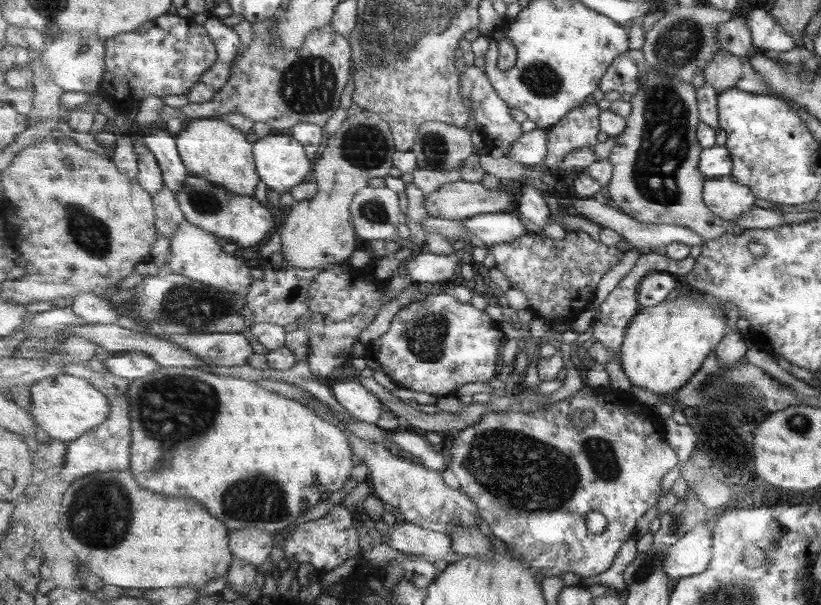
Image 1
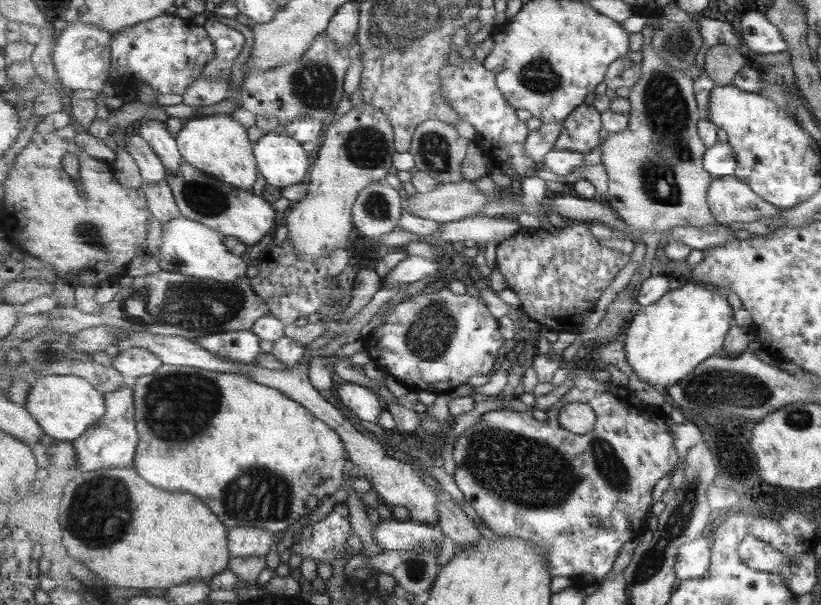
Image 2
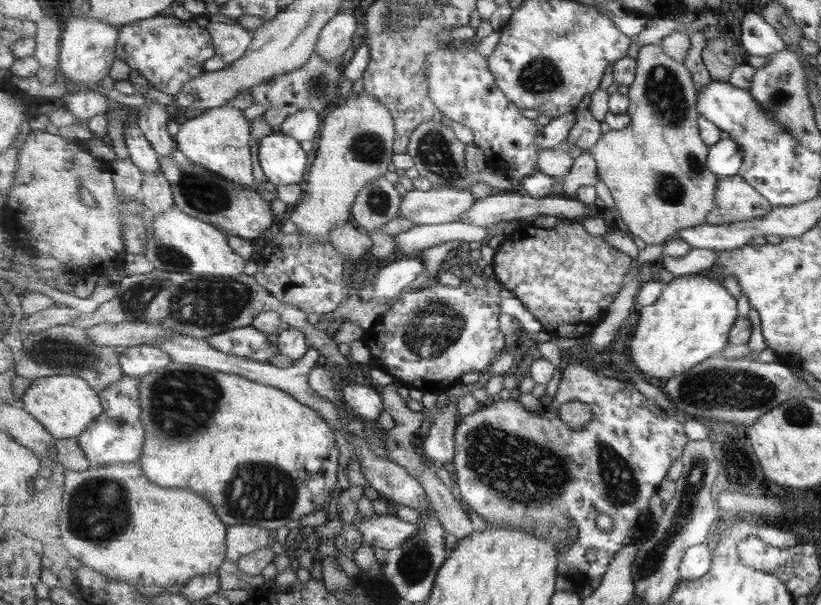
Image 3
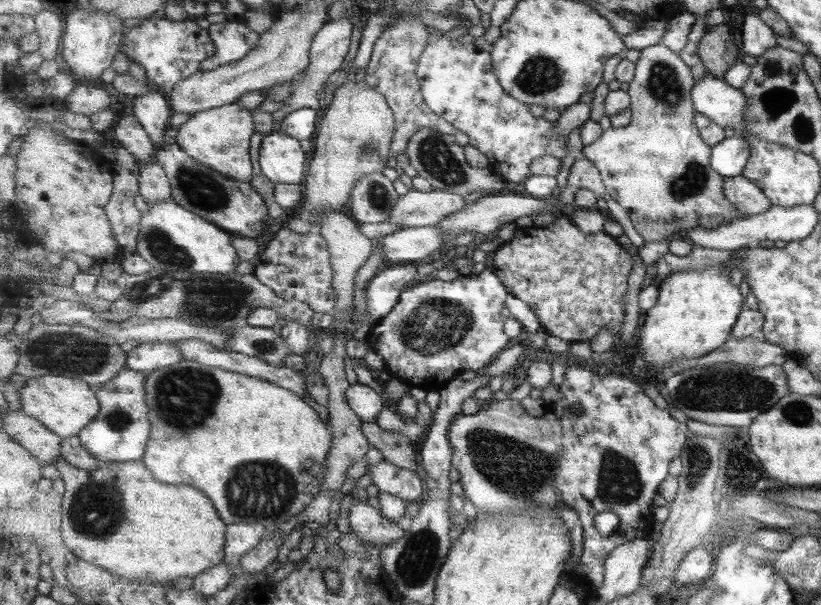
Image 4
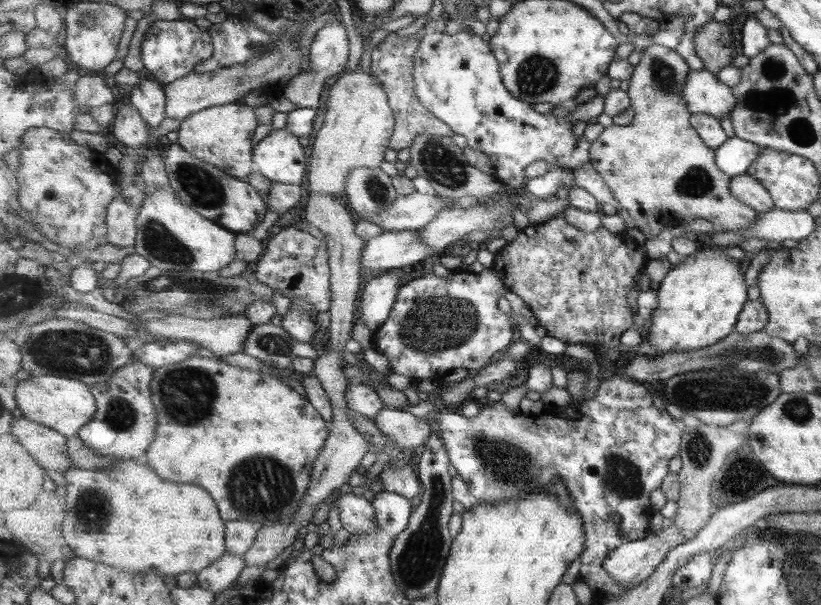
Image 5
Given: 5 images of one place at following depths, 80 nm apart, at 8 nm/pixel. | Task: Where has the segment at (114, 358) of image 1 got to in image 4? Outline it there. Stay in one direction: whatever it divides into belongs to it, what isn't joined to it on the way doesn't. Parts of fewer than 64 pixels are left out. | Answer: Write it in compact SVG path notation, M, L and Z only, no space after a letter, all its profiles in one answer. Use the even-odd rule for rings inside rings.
M171 342L143 343L127 352L127 356L126 368L147 374L184 359L181 351Z

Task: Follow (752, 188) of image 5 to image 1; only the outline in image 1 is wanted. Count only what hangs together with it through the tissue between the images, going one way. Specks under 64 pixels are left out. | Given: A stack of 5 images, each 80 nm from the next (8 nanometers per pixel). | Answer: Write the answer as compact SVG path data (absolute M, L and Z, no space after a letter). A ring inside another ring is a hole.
M733 174L720 179L707 179L704 184L704 201L717 216L728 221L736 220L744 212L756 207L757 196L748 186L736 181Z

